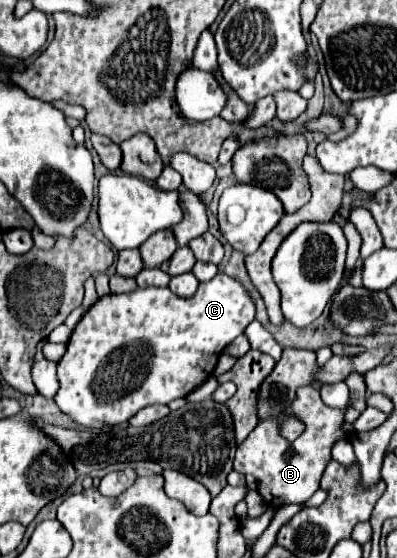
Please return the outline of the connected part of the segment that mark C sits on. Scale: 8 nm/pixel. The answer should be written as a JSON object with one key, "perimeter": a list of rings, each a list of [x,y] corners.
{"perimeter":[[[219,272],[213,280],[209,282],[201,282],[199,284],[199,290],[195,292],[195,296],[191,298],[179,298],[175,296],[169,288],[155,288],[155,286],[149,286],[149,288],[137,288],[133,292],[127,292],[127,294],[109,294],[109,296],[103,296],[99,298],[87,312],[85,316],[81,318],[81,322],[75,326],[71,338],[69,338],[69,344],[67,344],[67,352],[65,356],[59,360],[57,364],[57,376],[59,376],[59,392],[55,396],[55,404],[59,406],[59,410],[63,414],[67,414],[73,422],[85,426],[85,428],[103,428],[103,426],[117,426],[117,424],[123,424],[127,422],[131,416],[135,416],[141,408],[145,406],[151,406],[151,404],[169,404],[171,400],[177,400],[177,398],[185,398],[189,392],[193,392],[201,382],[205,382],[211,374],[213,374],[213,368],[217,364],[217,358],[221,356],[223,348],[229,346],[229,342],[233,342],[239,334],[243,334],[245,326],[255,318],[255,304],[253,300],[249,298],[247,290],[235,282],[233,278],[229,278],[227,274]]]}

